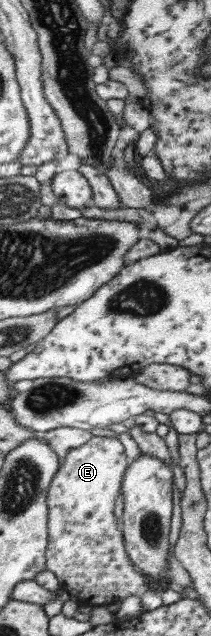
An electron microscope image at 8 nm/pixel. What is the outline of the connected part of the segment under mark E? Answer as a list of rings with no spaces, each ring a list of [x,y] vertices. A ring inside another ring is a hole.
[[[92,436],[85,444],[78,446],[77,448],[68,451],[68,455],[64,456],[63,464],[58,466],[57,472],[53,475],[50,480],[47,496],[45,498],[45,508],[46,508],[46,526],[47,526],[47,543],[44,552],[45,557],[45,569],[51,572],[59,582],[60,590],[65,595],[65,597],[72,598],[78,604],[90,604],[91,606],[95,604],[105,604],[107,606],[108,602],[120,601],[126,596],[131,596],[131,594],[138,595],[141,594],[145,589],[143,583],[143,576],[141,572],[138,572],[136,568],[129,564],[127,561],[127,555],[124,551],[124,545],[121,535],[120,522],[114,518],[113,508],[114,502],[120,493],[121,481],[123,478],[123,473],[127,468],[129,463],[128,458],[123,453],[123,447],[117,437],[109,436]]]

